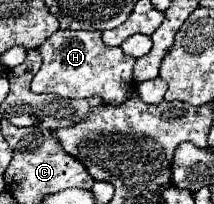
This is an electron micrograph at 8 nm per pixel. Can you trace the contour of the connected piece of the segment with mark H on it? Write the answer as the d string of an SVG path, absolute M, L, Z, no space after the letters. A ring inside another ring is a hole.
M56 31L38 49L44 63L32 79L34 93L54 93L72 99L100 95L104 103L114 105L128 99L128 89L134 85L132 67L136 59L124 55L120 47L104 45L100 31Z

